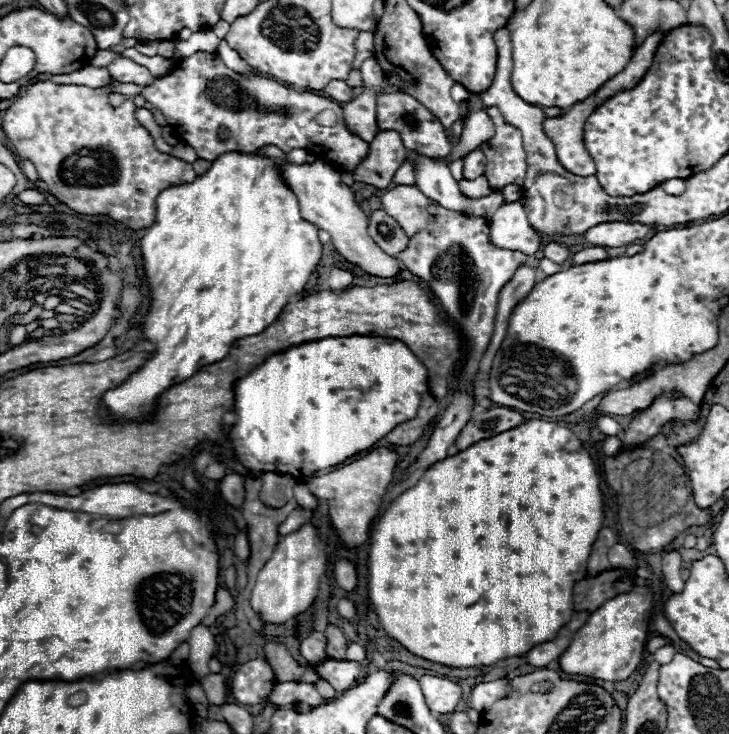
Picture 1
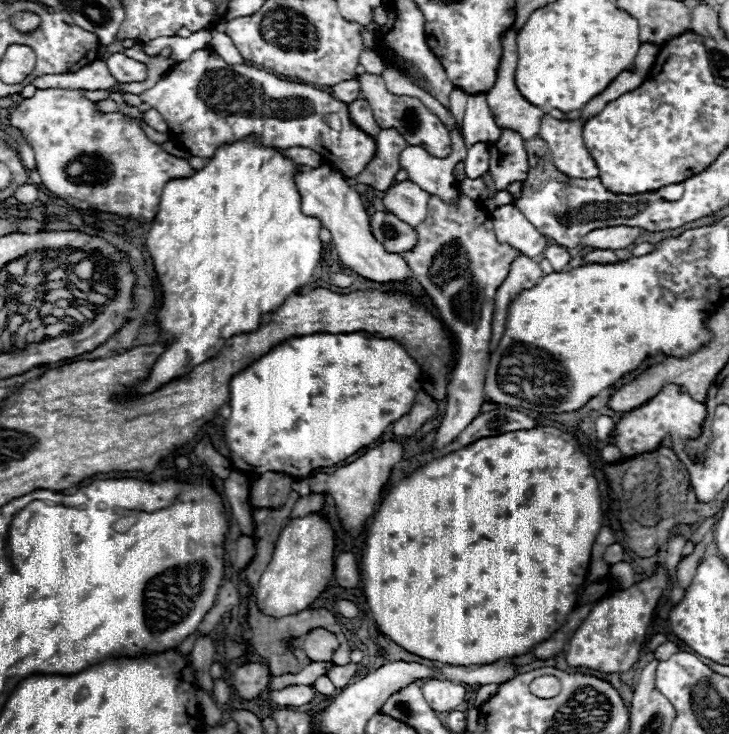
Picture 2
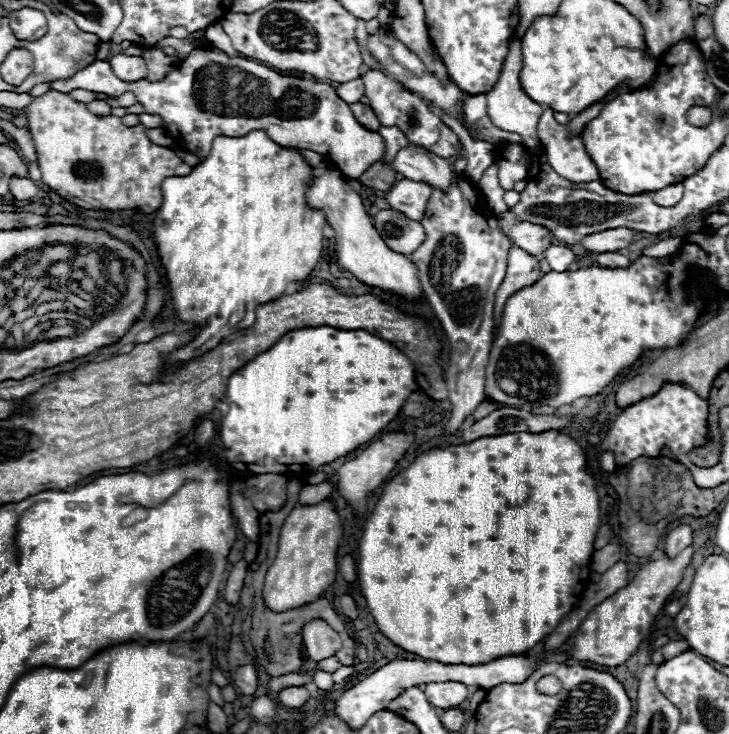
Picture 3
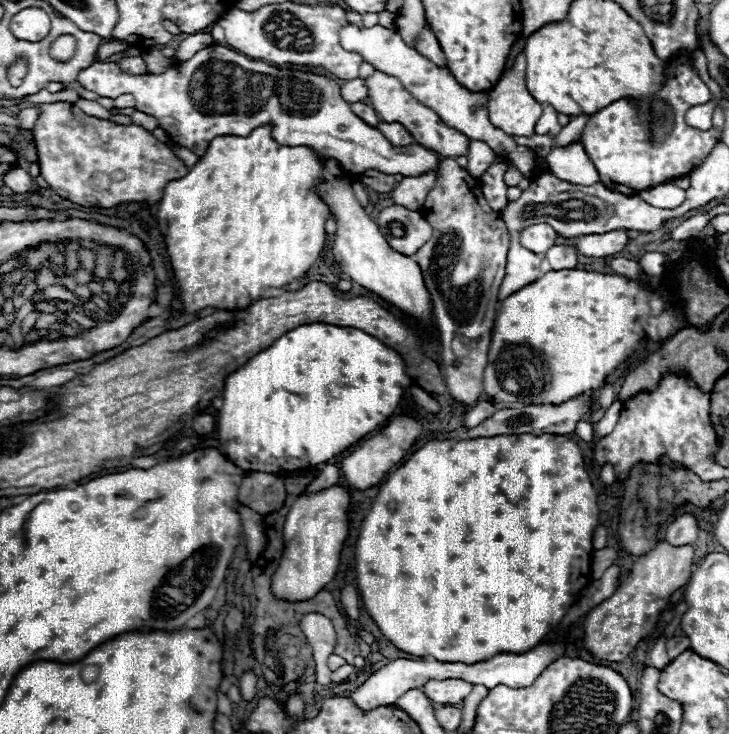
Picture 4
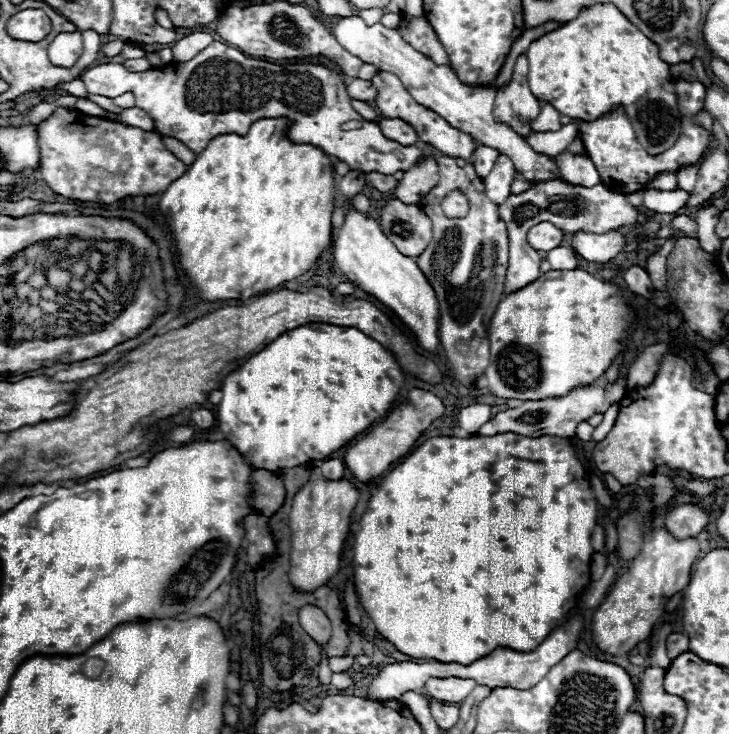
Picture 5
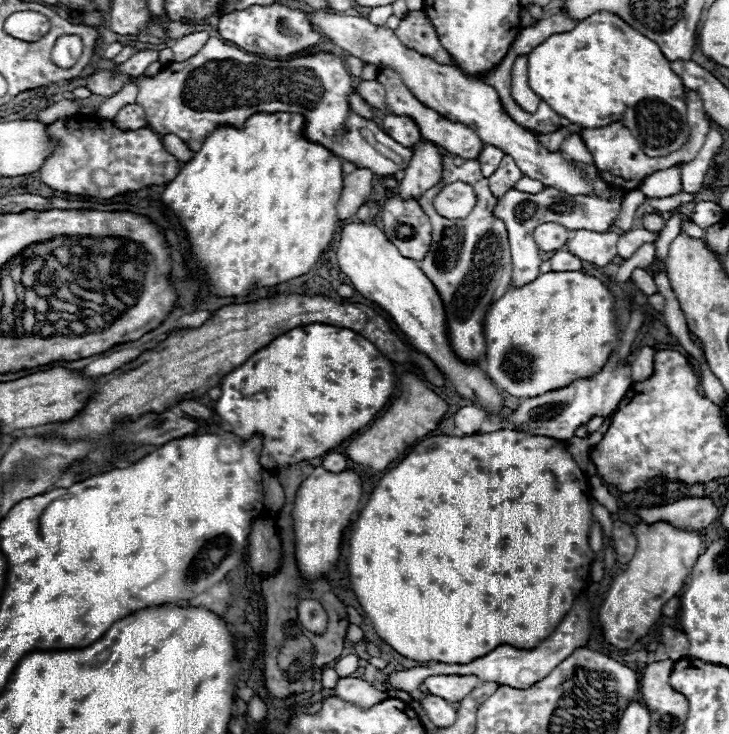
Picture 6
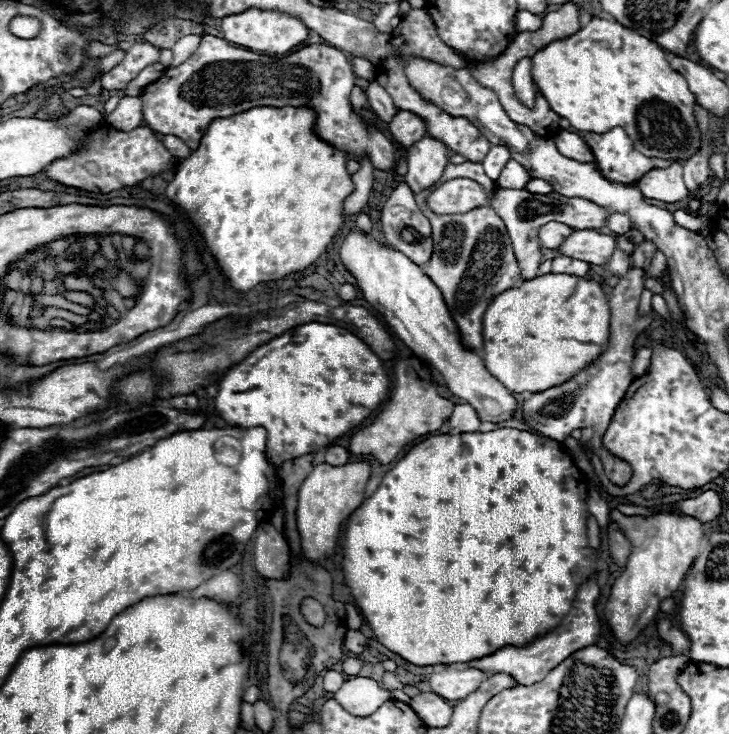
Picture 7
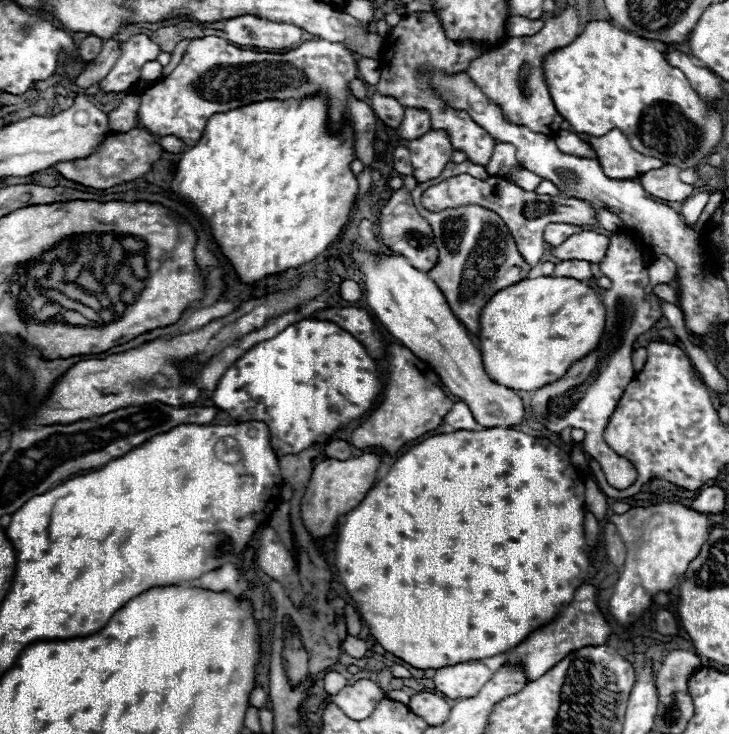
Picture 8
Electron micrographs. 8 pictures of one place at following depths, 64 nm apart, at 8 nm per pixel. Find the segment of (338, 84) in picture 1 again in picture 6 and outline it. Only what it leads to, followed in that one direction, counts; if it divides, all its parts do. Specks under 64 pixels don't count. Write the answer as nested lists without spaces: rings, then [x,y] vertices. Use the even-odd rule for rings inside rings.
[[[362,80],[362,82],[360,82],[358,86],[354,86],[352,90],[354,90],[358,96],[362,96],[372,108],[380,108],[384,114],[388,114],[386,102],[384,102],[386,92],[384,92],[382,84],[378,84],[376,80]]]

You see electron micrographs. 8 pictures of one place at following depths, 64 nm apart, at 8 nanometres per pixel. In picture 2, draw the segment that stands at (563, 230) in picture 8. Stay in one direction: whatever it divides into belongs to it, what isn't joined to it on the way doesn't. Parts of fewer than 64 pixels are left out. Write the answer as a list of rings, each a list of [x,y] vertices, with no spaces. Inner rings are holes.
[[[516,204],[500,206],[492,212],[494,234],[500,244],[508,244],[518,252],[534,258],[544,252],[548,238],[542,236],[526,216],[516,208]]]

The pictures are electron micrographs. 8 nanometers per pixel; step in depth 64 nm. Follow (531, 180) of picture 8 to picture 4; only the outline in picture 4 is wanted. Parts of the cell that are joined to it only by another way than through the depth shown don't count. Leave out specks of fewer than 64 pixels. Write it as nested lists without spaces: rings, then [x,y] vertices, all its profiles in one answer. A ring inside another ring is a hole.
[[[498,156],[496,162],[486,170],[486,174],[480,176],[482,194],[488,200],[488,206],[496,212],[502,212],[508,206],[506,200],[508,186],[504,184],[504,170],[506,170],[506,162],[502,156]]]

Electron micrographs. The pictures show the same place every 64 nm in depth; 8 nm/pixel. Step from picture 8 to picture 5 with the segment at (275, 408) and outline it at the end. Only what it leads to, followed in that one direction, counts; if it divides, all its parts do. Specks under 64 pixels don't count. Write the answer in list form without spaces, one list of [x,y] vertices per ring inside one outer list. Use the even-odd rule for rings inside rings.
[[[312,322],[312,324],[304,324],[304,326],[298,326],[294,330],[284,332],[272,344],[268,344],[264,350],[254,354],[246,364],[242,364],[238,370],[234,370],[232,374],[228,374],[224,378],[224,382],[222,382],[222,402],[218,404],[216,409],[217,426],[220,428],[220,432],[224,434],[224,440],[228,440],[246,458],[246,462],[250,466],[270,470],[270,472],[276,472],[276,468],[296,468],[296,466],[316,462],[316,460],[324,460],[324,458],[332,456],[332,452],[336,452],[344,444],[348,444],[352,438],[356,438],[366,428],[370,428],[378,418],[382,418],[392,408],[394,400],[398,398],[400,390],[404,388],[404,382],[406,380],[404,380],[402,368],[396,362],[396,358],[382,344],[368,338],[364,332],[360,332],[356,328],[346,328],[346,326]]]

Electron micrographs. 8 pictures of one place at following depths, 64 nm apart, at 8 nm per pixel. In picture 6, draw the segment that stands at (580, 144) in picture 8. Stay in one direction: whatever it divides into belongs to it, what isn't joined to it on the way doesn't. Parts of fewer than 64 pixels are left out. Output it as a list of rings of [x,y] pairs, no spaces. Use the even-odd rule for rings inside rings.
[[[578,134],[570,136],[568,140],[564,140],[564,144],[562,144],[562,148],[560,148],[560,150],[562,150],[564,154],[568,154],[568,158],[570,158],[570,160],[586,162],[586,164],[590,164],[590,162],[592,162],[592,156],[590,156],[588,148],[584,146],[584,142],[582,142],[582,138],[580,138]]]

